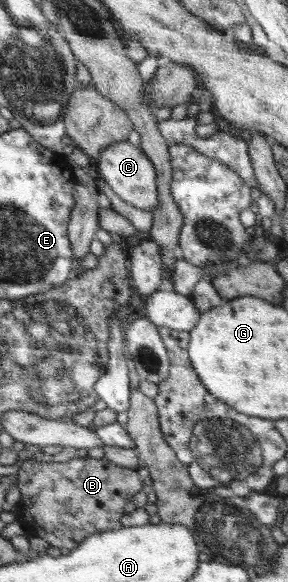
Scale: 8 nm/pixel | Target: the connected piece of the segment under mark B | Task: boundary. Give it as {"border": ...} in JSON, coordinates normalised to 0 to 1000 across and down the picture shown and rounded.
{"border":[[[372,785],[170,797],[97,789],[66,811],[76,859],[56,868],[59,892],[97,921],[139,921],[181,938],[250,948],[319,919],[431,907],[444,863],[490,842],[510,844],[517,830],[507,809],[410,801]]]}

